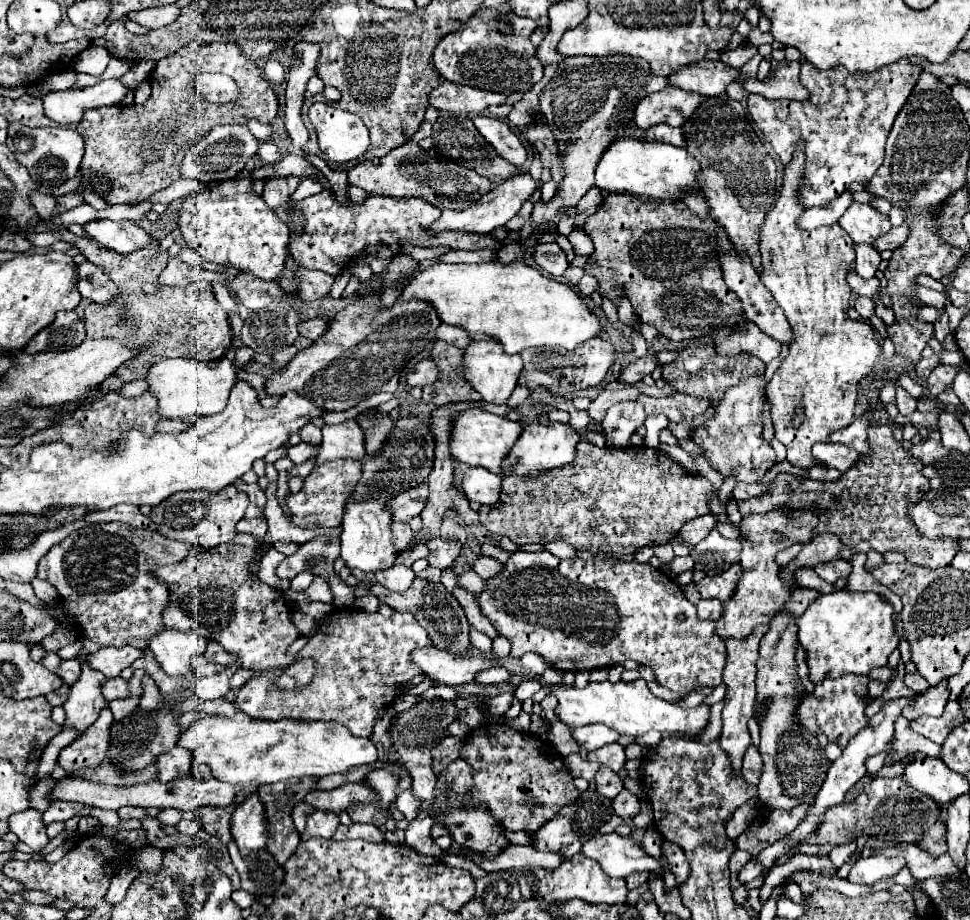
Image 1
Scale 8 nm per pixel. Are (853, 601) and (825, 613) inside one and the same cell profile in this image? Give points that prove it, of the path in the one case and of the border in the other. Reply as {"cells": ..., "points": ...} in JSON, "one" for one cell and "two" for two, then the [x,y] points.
{"cells":"one","points":[[848,615]]}

